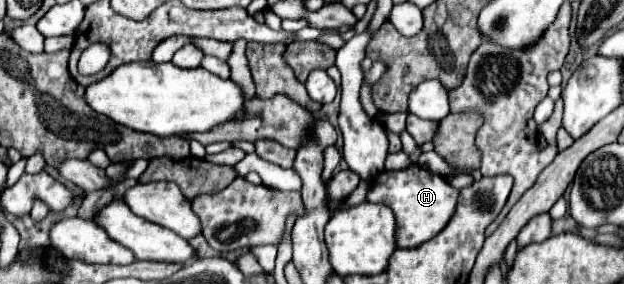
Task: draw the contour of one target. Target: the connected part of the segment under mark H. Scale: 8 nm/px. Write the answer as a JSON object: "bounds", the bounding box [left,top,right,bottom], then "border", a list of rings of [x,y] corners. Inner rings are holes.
{"bounds":[367,164,457,248],"border":[[[413,164],[407,170],[381,172],[367,192],[367,202],[381,202],[393,210],[397,224],[397,248],[415,248],[445,228],[445,222],[449,222],[453,206],[457,204],[457,190],[451,188],[439,174]]]}

